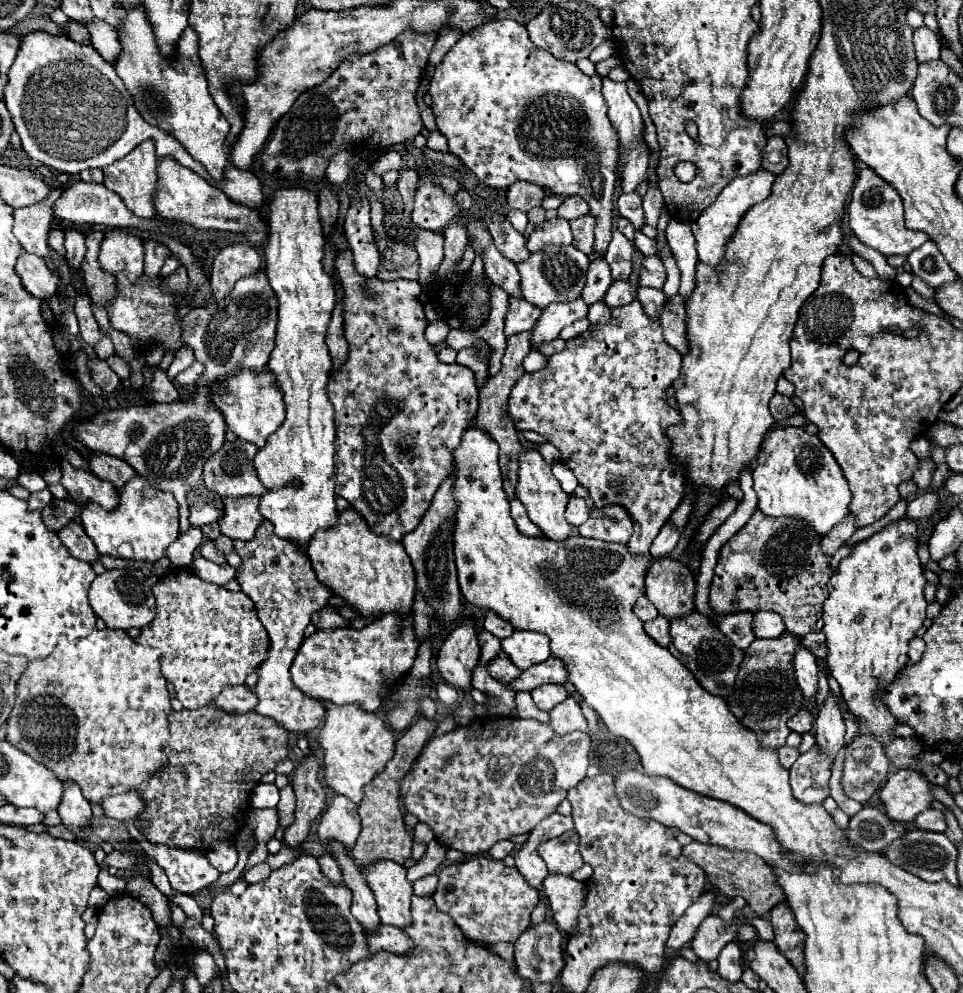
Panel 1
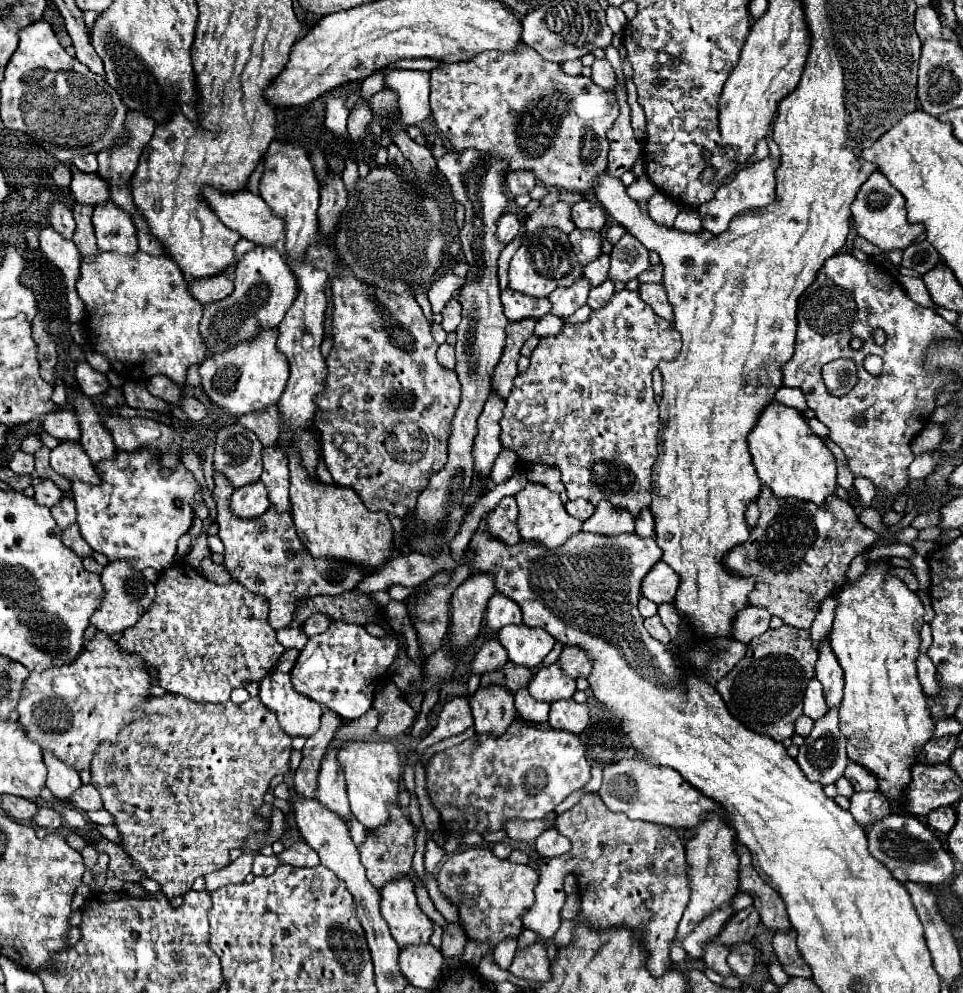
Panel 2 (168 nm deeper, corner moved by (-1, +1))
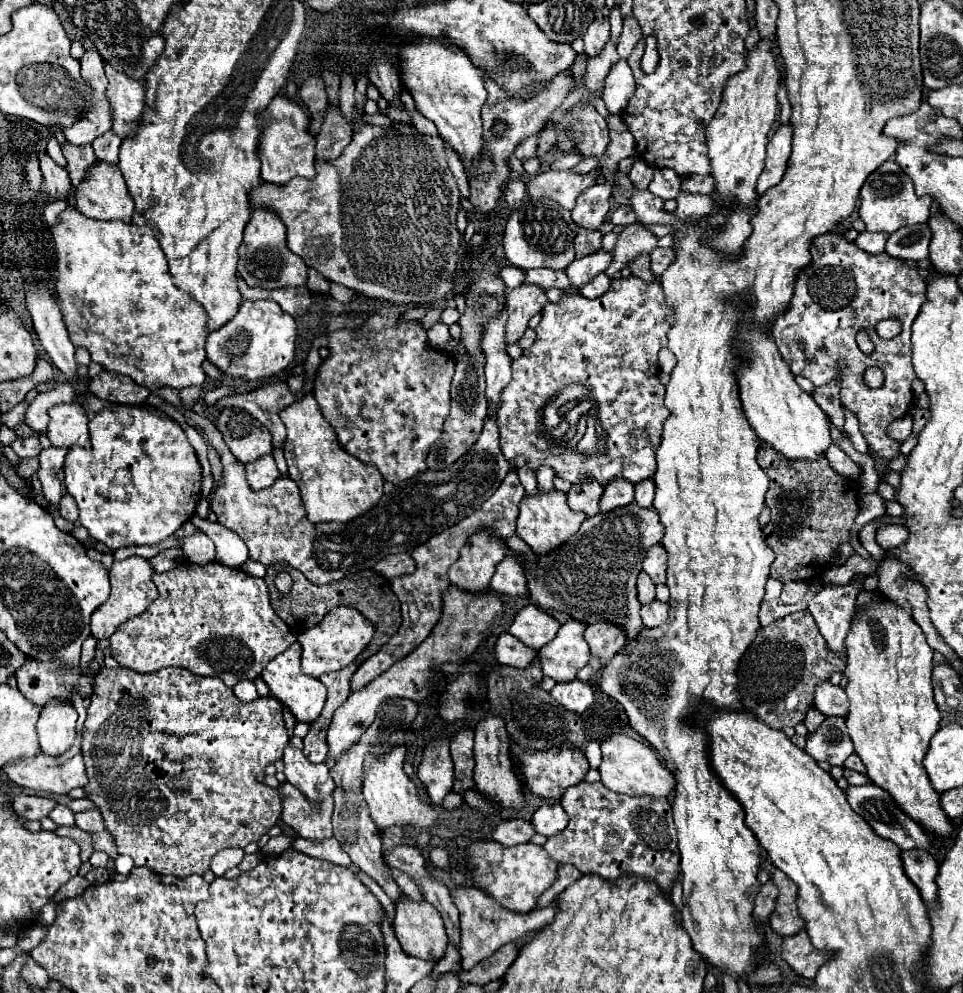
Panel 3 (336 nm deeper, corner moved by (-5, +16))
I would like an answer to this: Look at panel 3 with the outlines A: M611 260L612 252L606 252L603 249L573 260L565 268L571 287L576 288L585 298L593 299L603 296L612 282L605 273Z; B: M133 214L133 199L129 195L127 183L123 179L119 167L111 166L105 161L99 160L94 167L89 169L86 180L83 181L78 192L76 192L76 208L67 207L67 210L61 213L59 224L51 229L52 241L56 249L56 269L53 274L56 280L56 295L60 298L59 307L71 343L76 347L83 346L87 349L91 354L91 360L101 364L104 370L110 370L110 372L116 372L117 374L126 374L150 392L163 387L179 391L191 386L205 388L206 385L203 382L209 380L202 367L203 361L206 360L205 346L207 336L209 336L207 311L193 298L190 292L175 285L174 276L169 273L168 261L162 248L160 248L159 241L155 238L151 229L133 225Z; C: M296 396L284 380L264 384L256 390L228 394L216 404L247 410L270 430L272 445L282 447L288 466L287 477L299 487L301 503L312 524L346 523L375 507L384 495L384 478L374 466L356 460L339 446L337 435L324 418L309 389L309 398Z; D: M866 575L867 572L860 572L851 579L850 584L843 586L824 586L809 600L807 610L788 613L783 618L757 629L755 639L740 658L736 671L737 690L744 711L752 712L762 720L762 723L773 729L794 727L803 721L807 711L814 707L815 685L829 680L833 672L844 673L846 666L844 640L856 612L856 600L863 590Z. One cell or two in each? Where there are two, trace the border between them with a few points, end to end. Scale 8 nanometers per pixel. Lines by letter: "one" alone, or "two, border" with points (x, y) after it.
A: two, border (604, 272), (597, 273), (579, 291)
B: two, border (76, 208), (84, 215), (96, 219), (118, 219), (131, 223)
C: two, border (297, 396), (294, 401), (279, 413), (285, 428), (285, 438), (282, 447)
D: two, border (808, 609), (826, 647), (832, 652), (843, 651)

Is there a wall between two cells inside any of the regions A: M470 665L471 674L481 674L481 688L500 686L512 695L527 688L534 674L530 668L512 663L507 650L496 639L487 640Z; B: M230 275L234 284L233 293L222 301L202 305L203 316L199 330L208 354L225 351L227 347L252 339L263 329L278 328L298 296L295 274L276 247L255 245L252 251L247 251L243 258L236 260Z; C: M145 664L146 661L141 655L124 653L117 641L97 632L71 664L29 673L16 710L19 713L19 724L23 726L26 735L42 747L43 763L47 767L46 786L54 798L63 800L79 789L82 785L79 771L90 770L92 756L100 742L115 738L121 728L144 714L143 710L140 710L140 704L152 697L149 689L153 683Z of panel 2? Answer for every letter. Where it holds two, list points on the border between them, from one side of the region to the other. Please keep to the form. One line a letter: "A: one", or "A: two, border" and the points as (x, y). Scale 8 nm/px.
A: two, border (509, 661), (496, 670), (481, 674)
B: one
C: two, border (42, 750), (50, 750), (78, 772)

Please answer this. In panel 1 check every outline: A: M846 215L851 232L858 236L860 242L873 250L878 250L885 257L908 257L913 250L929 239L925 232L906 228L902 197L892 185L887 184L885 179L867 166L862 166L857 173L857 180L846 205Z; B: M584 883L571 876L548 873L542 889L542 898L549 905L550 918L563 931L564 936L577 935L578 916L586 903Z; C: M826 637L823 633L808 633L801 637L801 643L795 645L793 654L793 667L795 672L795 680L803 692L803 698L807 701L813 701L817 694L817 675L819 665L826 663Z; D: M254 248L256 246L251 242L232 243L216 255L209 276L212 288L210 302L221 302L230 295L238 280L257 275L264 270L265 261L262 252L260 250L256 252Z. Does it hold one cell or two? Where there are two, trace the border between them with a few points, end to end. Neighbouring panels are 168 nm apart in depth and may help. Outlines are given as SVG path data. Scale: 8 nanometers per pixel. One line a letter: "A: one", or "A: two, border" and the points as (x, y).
A: one
B: one
C: two, border (800, 644), (816, 658), (818, 665)
D: one

